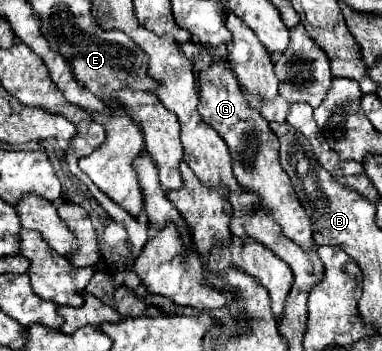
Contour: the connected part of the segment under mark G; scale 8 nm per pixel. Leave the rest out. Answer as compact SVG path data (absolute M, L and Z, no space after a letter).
M200 54L192 62L194 76L198 84L198 112L202 120L214 128L226 146L230 148L232 162L234 162L234 176L238 178L240 186L250 188L260 194L260 204L274 212L274 218L282 226L282 232L294 240L296 244L302 244L302 248L312 248L312 222L298 204L298 198L294 194L294 188L290 184L290 178L280 168L278 162L278 138L268 128L268 122L262 118L258 110L254 110L246 98L242 96L238 88L238 80L234 72L224 62L212 60L210 54Z

